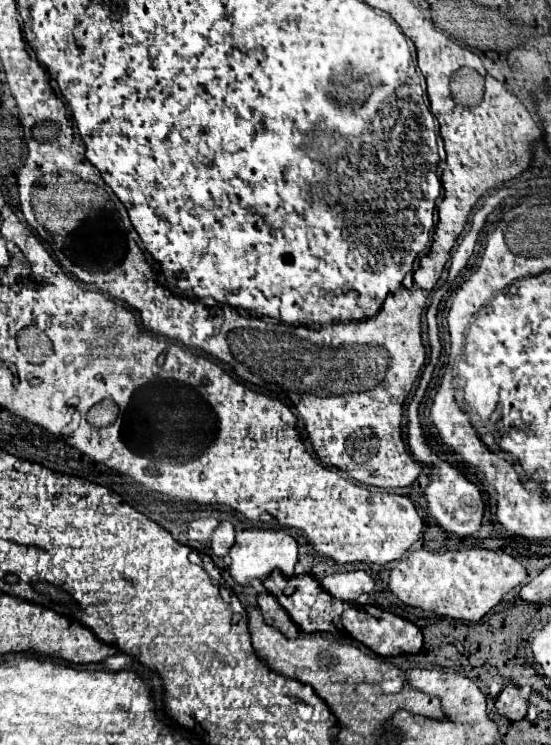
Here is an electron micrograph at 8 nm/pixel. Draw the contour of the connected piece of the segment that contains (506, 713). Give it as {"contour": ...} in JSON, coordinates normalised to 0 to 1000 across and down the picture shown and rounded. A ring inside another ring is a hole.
{"contour":[[[920,919],[906,930],[906,936],[898,941],[898,949],[924,968],[946,968],[956,960],[956,941],[946,936],[946,930],[935,919]]]}

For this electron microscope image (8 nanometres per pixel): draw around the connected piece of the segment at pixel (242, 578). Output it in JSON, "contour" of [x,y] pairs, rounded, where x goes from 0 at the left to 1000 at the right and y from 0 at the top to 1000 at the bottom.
{"contour":[[[437,713],[426,721],[426,732],[416,740],[416,769],[434,785],[456,785],[459,780],[481,780],[495,766],[510,766],[517,774],[532,774],[539,756],[539,726],[517,713]]]}

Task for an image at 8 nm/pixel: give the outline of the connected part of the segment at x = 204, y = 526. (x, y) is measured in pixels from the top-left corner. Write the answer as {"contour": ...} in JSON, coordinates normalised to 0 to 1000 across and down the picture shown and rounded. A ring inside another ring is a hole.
{"contour":[[[365,694],[343,702],[343,723],[350,726],[365,726],[365,729],[379,729],[387,713],[394,710],[397,699],[387,694]]]}

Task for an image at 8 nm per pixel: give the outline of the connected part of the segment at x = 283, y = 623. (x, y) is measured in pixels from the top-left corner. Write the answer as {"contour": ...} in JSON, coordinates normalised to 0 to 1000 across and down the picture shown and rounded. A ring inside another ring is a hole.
{"contour":[[[474,796],[466,809],[470,809],[470,817],[474,817],[477,831],[481,831],[485,839],[506,844],[525,858],[532,858],[532,855],[539,855],[546,850],[539,836],[525,828],[521,820],[514,820],[514,815],[503,809],[503,804],[492,796]]]}

